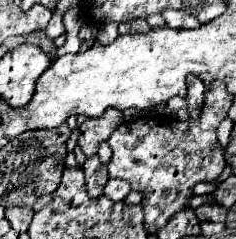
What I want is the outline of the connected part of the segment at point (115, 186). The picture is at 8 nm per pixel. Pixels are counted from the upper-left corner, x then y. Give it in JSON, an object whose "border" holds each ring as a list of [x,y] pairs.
{"border":[[[109,179],[107,185],[105,185],[105,195],[111,199],[111,201],[123,201],[127,195],[129,195],[131,187],[127,181],[119,181],[119,179]]]}

